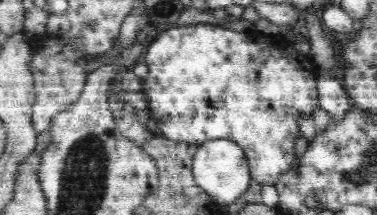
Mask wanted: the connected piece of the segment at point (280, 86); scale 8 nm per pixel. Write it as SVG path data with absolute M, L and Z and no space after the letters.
M199 23L196 25L171 26L165 31L159 32L150 40L150 45L144 56L148 66L148 75L140 86L141 89L143 88L146 100L149 100L149 112L153 112L151 115L153 125L155 127L159 126L159 132L165 138L175 142L193 143L194 145L200 145L213 139L225 138L232 140L244 150L246 161L250 167L251 178L262 185L275 185L275 182L280 180L281 174L292 168L293 162L296 162L295 138L301 136L297 120L299 120L299 116L311 116L313 108L320 107L317 90L320 70L309 54L306 55L293 50L291 46L285 46L285 44L275 44L275 42L269 40L269 36L263 36L263 33L260 32L257 34L255 32L233 32L233 30L221 28L221 25Z

